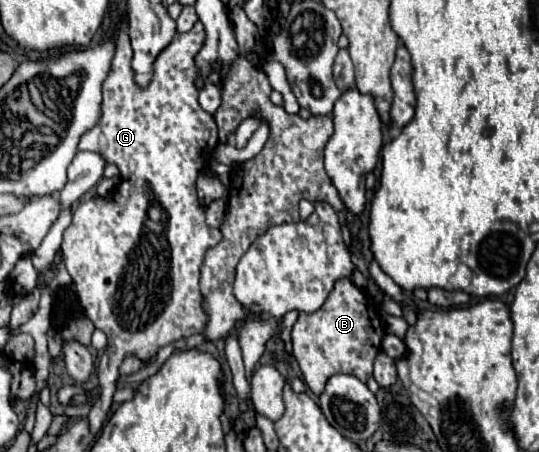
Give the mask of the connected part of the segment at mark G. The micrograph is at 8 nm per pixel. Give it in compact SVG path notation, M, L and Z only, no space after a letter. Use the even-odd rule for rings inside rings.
M197 22L189 32L175 34L173 42L155 60L153 80L147 88L139 90L131 74L131 44L127 42L127 30L115 32L115 56L107 80L103 82L103 102L99 122L81 136L77 150L99 152L109 164L121 170L121 184L111 198L89 198L73 210L71 226L63 234L61 250L65 254L67 272L73 278L73 290L77 294L81 310L103 330L109 338L107 350L99 360L97 374L101 386L101 398L89 412L91 434L97 434L107 420L113 404L113 394L121 382L119 366L127 356L135 356L141 362L149 362L159 348L191 334L199 334L207 322L201 310L199 294L199 268L205 252L221 242L221 230L211 228L205 222L205 206L201 206L195 180L203 170L211 150L215 148L217 126L197 102L195 90L195 54L203 46L205 30Z

